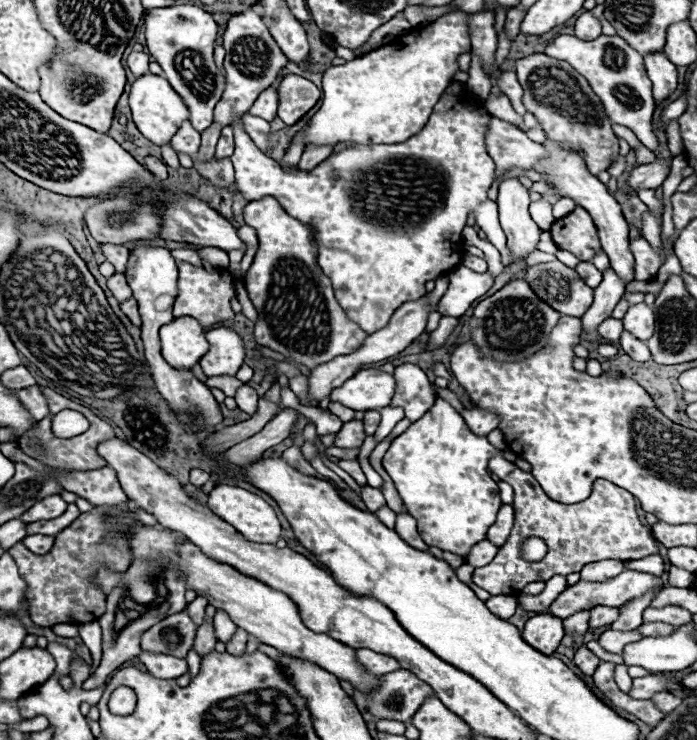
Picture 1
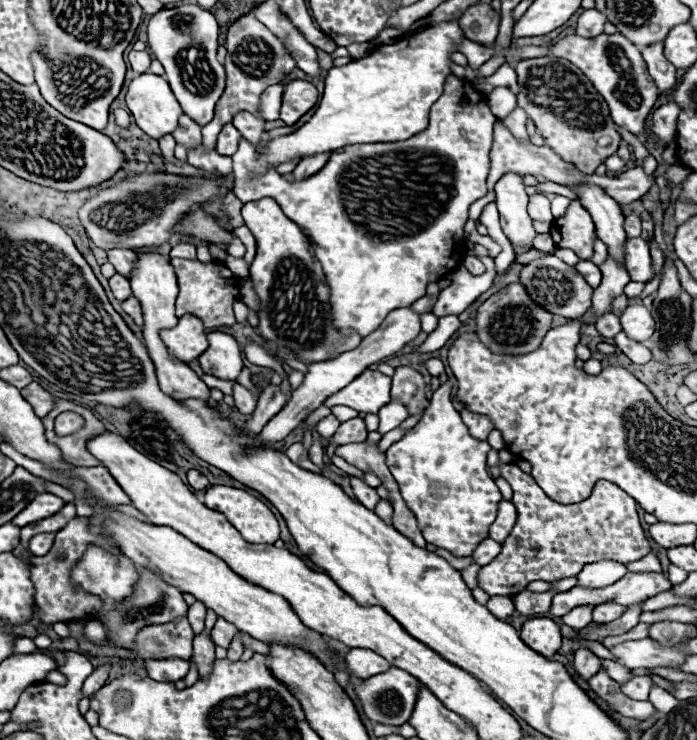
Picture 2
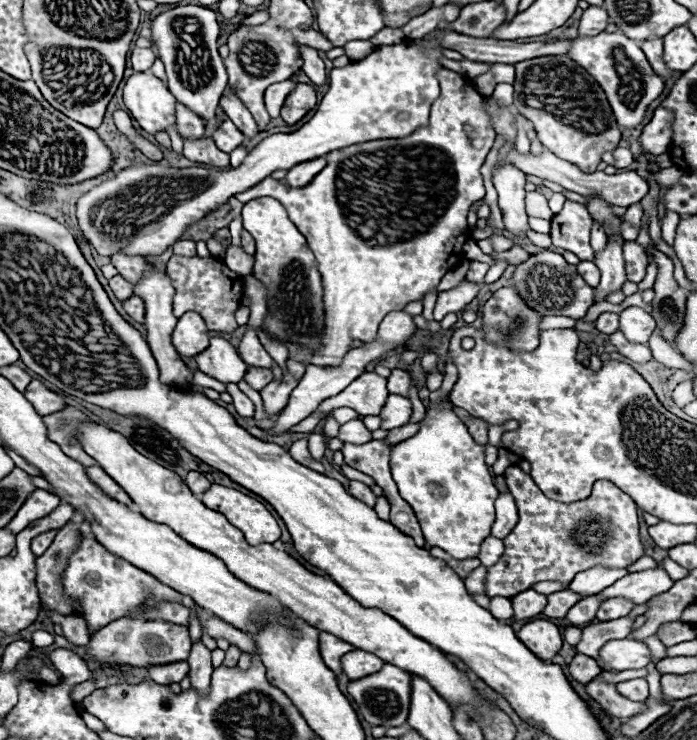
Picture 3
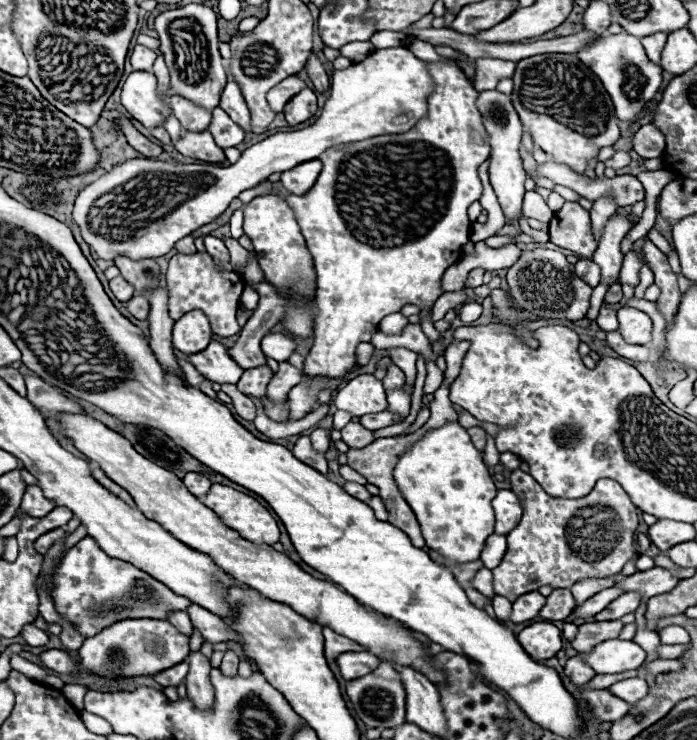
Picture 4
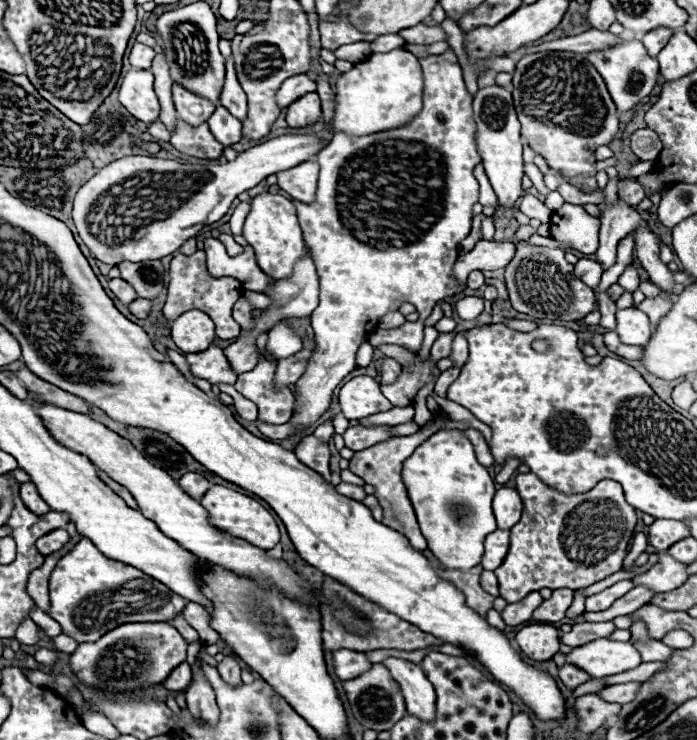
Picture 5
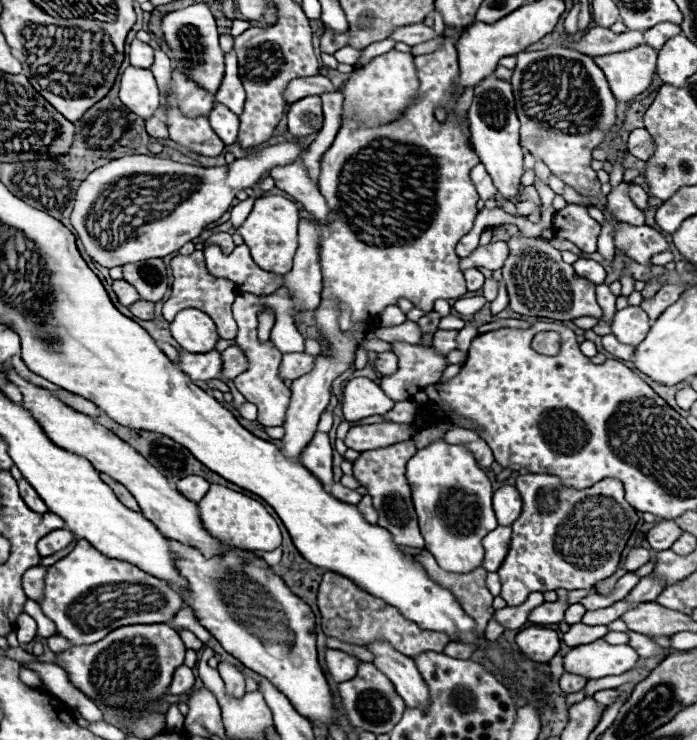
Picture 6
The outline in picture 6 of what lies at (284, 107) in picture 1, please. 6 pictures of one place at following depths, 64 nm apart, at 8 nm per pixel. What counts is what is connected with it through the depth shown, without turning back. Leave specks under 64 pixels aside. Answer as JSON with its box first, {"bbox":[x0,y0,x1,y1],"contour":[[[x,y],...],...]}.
{"bbox":[288,96,322,138],"contour":[[[306,96],[294,104],[290,104],[288,110],[288,130],[296,134],[298,138],[304,138],[322,126],[322,104],[318,96]]]}

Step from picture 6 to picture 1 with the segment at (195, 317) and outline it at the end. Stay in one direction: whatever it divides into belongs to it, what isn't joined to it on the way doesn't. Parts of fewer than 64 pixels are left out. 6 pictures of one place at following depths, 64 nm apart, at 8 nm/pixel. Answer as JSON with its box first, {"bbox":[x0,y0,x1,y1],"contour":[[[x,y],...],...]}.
{"bbox":[160,316,210,370],"contour":[[[190,316],[164,324],[160,328],[160,344],[164,360],[178,370],[190,370],[210,348],[204,328]]]}

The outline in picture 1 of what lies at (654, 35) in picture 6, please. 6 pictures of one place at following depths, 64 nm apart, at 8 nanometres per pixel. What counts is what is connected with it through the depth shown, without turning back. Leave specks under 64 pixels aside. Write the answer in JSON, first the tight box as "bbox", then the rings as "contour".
{"bbox":[644,54,678,104],"contour":[[[648,54],[644,56],[648,76],[652,80],[652,92],[656,104],[662,104],[678,86],[678,72],[672,62],[664,54]]]}

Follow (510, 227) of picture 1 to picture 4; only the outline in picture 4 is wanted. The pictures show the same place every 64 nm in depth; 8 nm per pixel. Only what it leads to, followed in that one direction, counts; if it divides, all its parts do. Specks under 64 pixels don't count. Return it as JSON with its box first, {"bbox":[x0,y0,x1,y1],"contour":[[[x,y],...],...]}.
{"bbox":[476,90,528,222],"contour":[[[488,90],[482,92],[478,96],[476,102],[480,114],[484,114],[484,126],[490,134],[490,182],[498,194],[498,202],[502,206],[502,212],[506,216],[506,220],[510,222],[518,222],[522,218],[522,198],[524,198],[524,180],[528,178],[528,174],[522,168],[522,158],[518,154],[520,148],[520,138],[522,138],[522,124],[520,118],[516,114],[516,110],[512,108],[512,102],[508,96],[496,92],[496,90]]]}

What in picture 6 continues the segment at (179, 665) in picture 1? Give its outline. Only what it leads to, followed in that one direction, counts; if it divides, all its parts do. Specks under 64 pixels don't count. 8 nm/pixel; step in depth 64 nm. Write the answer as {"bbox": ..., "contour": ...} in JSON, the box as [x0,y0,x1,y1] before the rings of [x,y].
{"bbox":[170,666,194,694],"contour":[[[180,666],[176,668],[174,676],[172,676],[172,682],[170,682],[170,694],[188,694],[194,686],[194,674],[192,670],[188,670],[188,666]]]}

